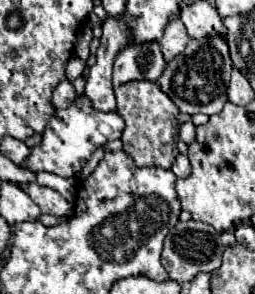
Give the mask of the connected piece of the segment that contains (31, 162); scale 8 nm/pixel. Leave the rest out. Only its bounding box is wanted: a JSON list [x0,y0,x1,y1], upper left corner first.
[22,96,124,178]

